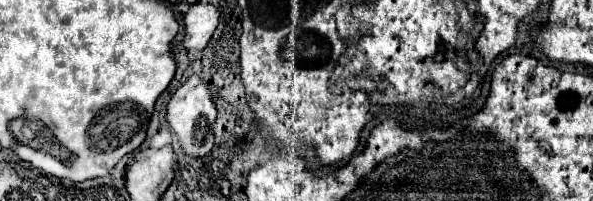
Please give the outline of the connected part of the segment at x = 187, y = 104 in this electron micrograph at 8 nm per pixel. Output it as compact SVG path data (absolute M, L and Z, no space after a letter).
M197 75L189 77L167 103L167 123L173 133L179 137L179 145L189 157L205 157L213 149L213 123L215 123L215 105L211 101L209 89L201 83Z

